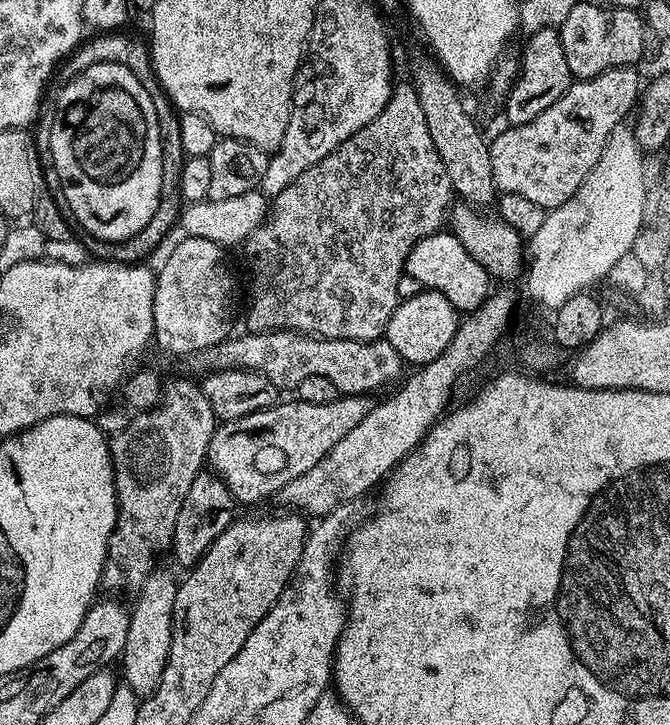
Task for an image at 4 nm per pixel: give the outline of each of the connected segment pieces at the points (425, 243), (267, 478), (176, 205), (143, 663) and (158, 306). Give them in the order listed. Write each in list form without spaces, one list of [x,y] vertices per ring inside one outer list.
[[[450,230],[435,232],[417,242],[410,250],[404,271],[420,283],[417,285],[421,289],[443,294],[460,314],[469,314],[480,308],[490,295],[488,271],[473,258],[466,246],[462,246],[462,242],[458,242]]]
[[[342,394],[325,406],[297,400],[281,401],[264,411],[225,421],[217,425],[211,436],[207,465],[213,467],[211,469],[224,481],[233,499],[241,505],[275,497],[350,434],[362,422],[363,416],[370,413],[373,405],[371,395]]]
[[[154,74],[143,77],[146,90],[154,102],[154,110],[158,114],[158,126],[160,127],[160,145],[162,146],[162,190],[158,210],[154,210],[154,218],[134,234],[134,238],[126,238],[122,242],[106,242],[93,236],[85,235],[82,243],[89,257],[100,262],[115,262],[117,264],[144,264],[147,256],[152,256],[160,248],[160,243],[167,238],[180,222],[182,201],[180,198],[180,179],[182,178],[182,166],[186,159],[182,150],[182,130],[180,129],[180,118],[178,109],[166,94],[166,90],[160,85],[160,80]]]
[[[158,566],[147,576],[143,586],[137,591],[136,602],[132,604],[129,616],[129,633],[120,659],[121,675],[124,682],[136,691],[137,695],[151,695],[160,681],[162,670],[168,661],[170,634],[173,626],[174,598],[179,583],[164,567]]]
[[[193,236],[180,240],[157,271],[152,323],[154,342],[162,351],[187,357],[229,337],[223,316],[230,304],[232,284],[228,275],[220,274],[225,252],[221,245]]]

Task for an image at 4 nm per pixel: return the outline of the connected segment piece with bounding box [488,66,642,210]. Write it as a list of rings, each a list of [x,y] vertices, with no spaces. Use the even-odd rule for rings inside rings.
[[[632,66],[611,68],[589,80],[576,80],[538,118],[505,127],[505,132],[491,137],[490,170],[494,170],[497,189],[501,193],[522,194],[522,198],[530,198],[530,202],[546,210],[562,206],[582,186],[586,174],[594,170],[594,162],[602,158],[610,134],[629,119],[628,111],[637,107],[642,80],[640,84],[636,71]]]

